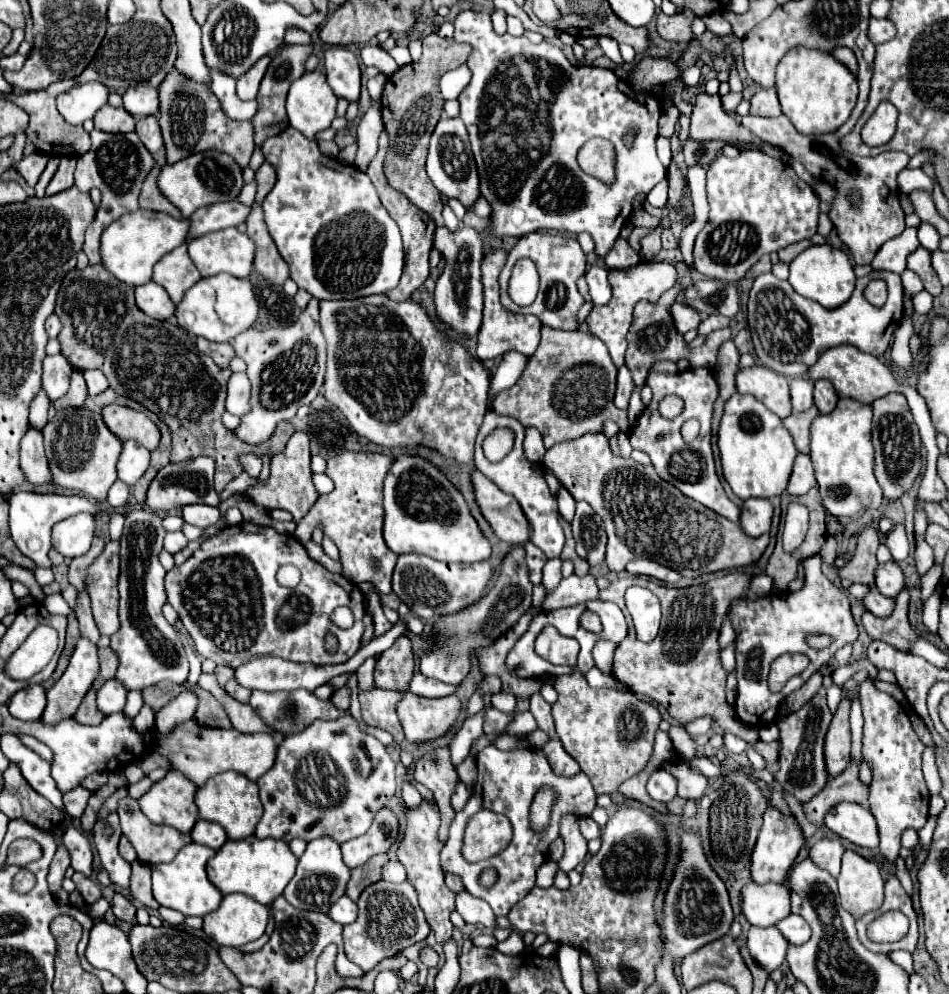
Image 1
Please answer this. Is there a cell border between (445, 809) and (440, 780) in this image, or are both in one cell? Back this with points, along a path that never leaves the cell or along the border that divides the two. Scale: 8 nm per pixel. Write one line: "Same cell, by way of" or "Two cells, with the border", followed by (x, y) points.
Same cell, by way of (446, 795)

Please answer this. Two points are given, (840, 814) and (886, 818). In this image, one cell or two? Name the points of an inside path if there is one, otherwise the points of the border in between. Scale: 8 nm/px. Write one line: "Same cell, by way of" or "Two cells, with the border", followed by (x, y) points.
Two cells, with the border (867, 805), (867, 807), (870, 808), (873, 817), (875, 817), (875, 821), (877, 822), (880, 839), (880, 843), (877, 849)

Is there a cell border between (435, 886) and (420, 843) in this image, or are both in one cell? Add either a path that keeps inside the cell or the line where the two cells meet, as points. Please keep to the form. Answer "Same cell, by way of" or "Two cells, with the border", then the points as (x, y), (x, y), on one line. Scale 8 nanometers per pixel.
Same cell, by way of (427, 875)

